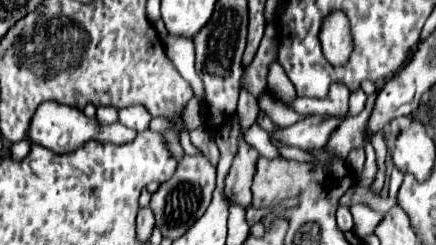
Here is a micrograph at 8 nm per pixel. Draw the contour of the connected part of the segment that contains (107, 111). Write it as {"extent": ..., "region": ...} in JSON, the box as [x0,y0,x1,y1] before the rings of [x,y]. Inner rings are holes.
{"extent":[96,108,118,126],"region":[[[98,108],[96,110],[96,120],[100,122],[100,124],[104,124],[104,126],[110,126],[110,124],[114,124],[116,120],[118,120],[118,110],[116,108]]]}

